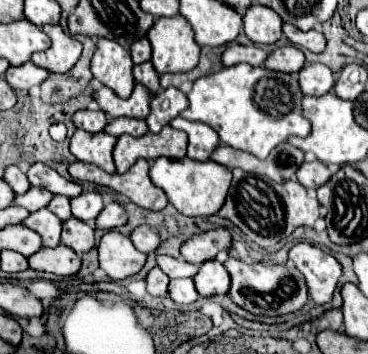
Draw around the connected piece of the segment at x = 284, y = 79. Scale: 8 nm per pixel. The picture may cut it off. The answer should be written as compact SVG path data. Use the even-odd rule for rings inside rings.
M237 64L221 68L217 74L199 78L187 98L189 108L179 116L209 124L217 132L221 144L251 152L261 160L291 134L307 136L311 130L311 124L301 116L303 94L299 90L297 76L273 72L265 66L255 68L249 64Z

